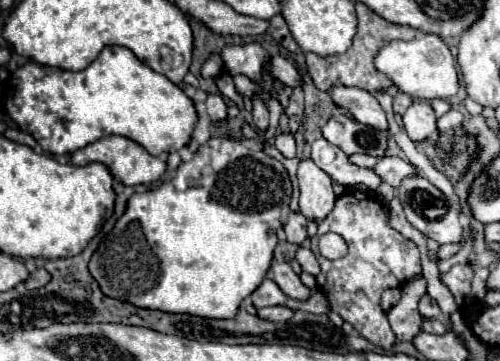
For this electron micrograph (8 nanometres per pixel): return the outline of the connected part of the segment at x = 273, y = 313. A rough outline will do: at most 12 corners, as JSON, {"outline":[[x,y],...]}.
{"outline":[[285,306],[259,308],[257,316],[271,322],[287,322],[293,310]]}

